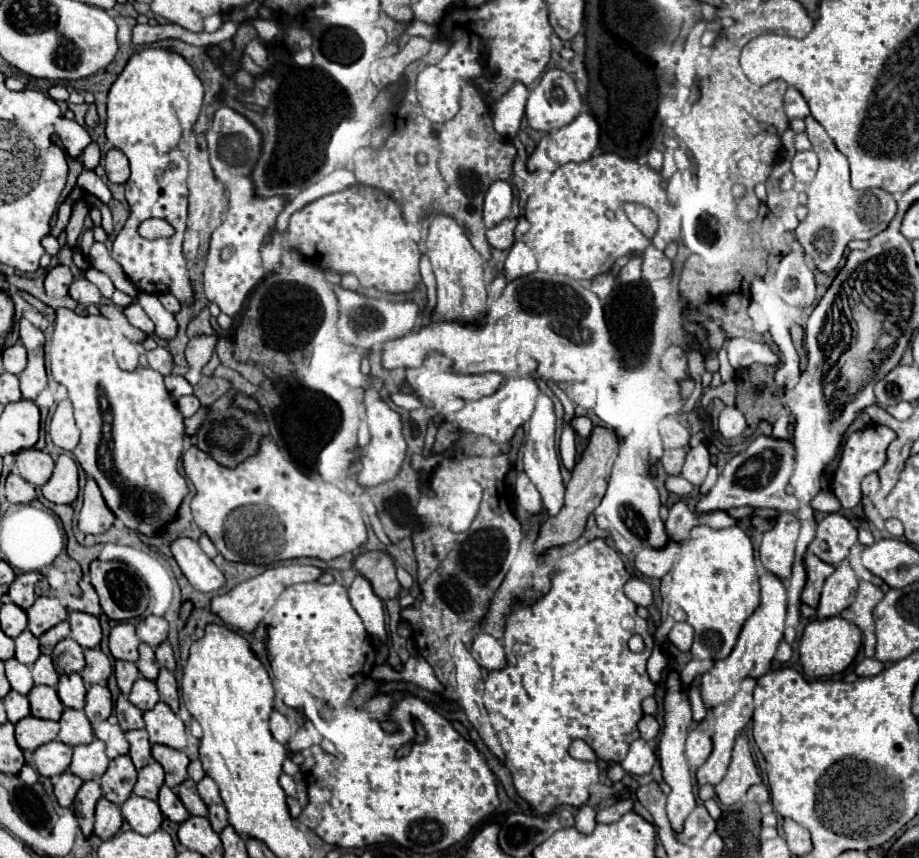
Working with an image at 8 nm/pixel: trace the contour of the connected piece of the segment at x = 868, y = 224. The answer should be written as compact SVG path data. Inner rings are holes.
M808 116L804 122L806 122L806 134L812 142L812 148L820 158L820 166L816 178L806 190L808 216L798 224L796 238L804 248L804 254L810 256L810 260L814 262L814 266L824 274L830 274L832 270L836 270L838 262L842 260L850 240L870 240L872 236L888 228L888 224L896 216L896 202L892 194L880 188L854 190L850 186L848 160L844 158L844 154L838 152L832 138L812 116Z

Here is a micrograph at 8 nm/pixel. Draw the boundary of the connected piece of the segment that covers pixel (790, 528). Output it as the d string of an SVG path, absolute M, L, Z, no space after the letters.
M780 514L776 526L768 530L758 546L758 560L764 570L776 574L780 580L788 580L792 574L794 548L800 532L800 522L794 514Z

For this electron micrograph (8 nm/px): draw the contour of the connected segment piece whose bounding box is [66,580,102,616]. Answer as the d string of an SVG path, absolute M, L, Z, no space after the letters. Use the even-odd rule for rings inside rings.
M80 582L80 590L82 590L82 596L80 598L66 598L66 608L68 610L80 610L80 612L88 612L92 616L100 616L102 610L100 610L100 604L98 604L98 594L96 590L92 588L90 582Z

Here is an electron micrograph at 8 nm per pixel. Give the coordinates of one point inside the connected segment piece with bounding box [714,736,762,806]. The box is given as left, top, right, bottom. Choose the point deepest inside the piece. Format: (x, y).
(742, 773)

